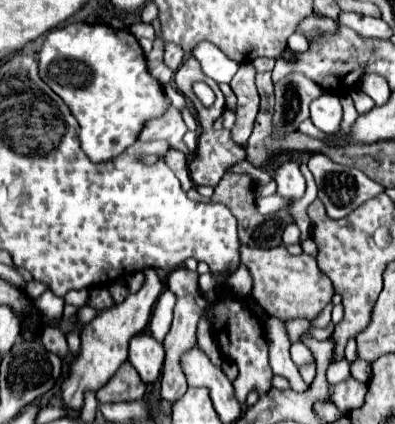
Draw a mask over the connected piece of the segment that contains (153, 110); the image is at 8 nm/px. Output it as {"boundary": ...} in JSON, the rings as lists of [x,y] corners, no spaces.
{"boundary":[[[68,23],[60,29],[50,31],[40,49],[40,77],[50,85],[54,93],[64,99],[72,115],[78,119],[82,151],[90,161],[110,161],[120,155],[138,139],[140,131],[150,119],[162,117],[172,105],[164,91],[164,85],[150,75],[144,51],[136,37],[128,31],[112,29],[108,25]]]}

